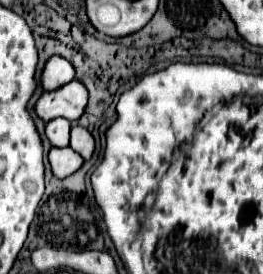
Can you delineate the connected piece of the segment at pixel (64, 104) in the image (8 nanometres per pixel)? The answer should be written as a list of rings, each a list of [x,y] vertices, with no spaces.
[[[73,79],[59,91],[51,91],[51,93],[45,91],[35,105],[35,113],[43,121],[51,121],[57,117],[77,121],[85,113],[87,101],[89,101],[89,91],[81,81]]]

